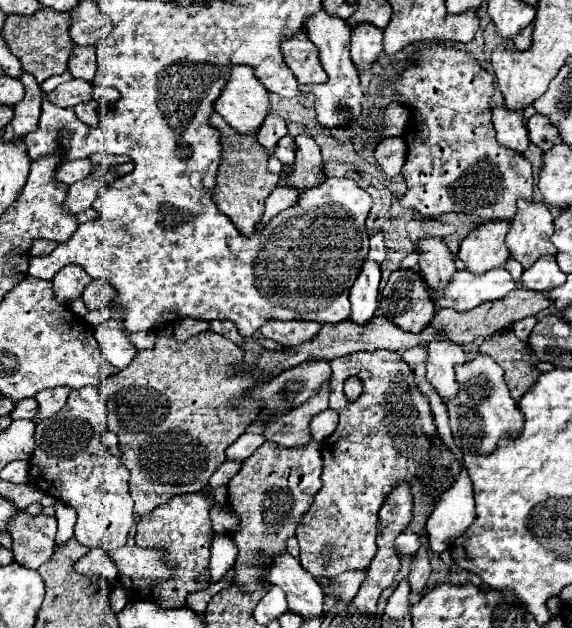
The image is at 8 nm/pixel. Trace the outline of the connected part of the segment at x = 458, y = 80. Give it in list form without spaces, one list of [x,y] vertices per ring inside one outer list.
[[[432,45],[420,47],[410,55],[414,65],[406,67],[394,83],[394,97],[400,105],[406,105],[410,119],[404,131],[408,145],[408,157],[402,167],[402,177],[408,185],[402,197],[404,209],[414,209],[420,215],[442,215],[442,213],[472,213],[482,219],[512,219],[516,215],[518,197],[532,201],[532,165],[524,155],[504,149],[496,141],[496,131],[490,119],[490,99],[494,95],[494,77],[474,59],[470,53],[456,47]]]

